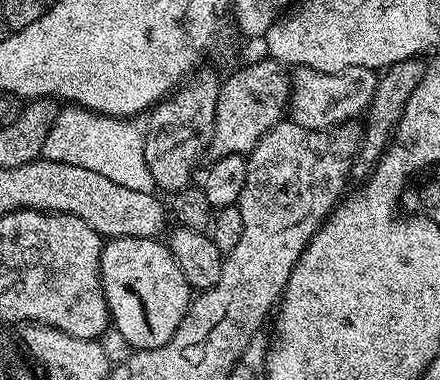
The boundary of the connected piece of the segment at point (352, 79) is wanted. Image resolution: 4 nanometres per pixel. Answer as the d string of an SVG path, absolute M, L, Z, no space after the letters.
M352 66L343 72L317 72L311 68L294 68L290 76L289 119L305 128L323 130L357 121L369 109L376 94L378 77L379 73L375 69L364 66Z

